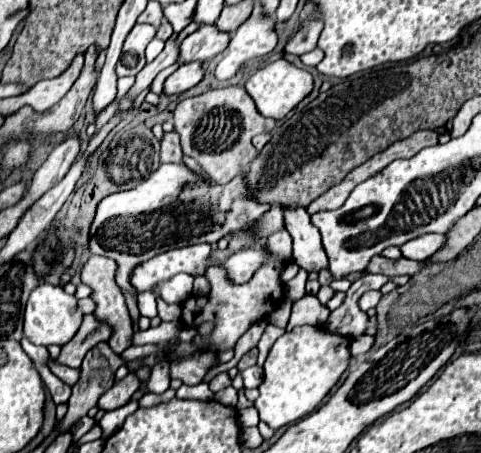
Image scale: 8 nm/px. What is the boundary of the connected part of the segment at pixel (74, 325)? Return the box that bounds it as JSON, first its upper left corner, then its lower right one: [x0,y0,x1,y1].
[23,283,83,345]

